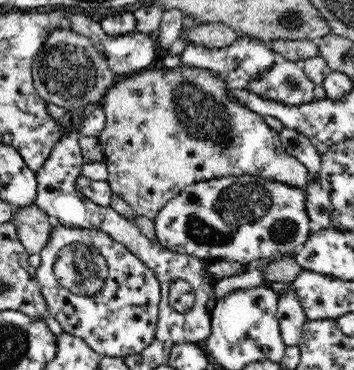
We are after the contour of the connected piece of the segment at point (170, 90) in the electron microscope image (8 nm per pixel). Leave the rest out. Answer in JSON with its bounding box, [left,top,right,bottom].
[99,65,310,218]

